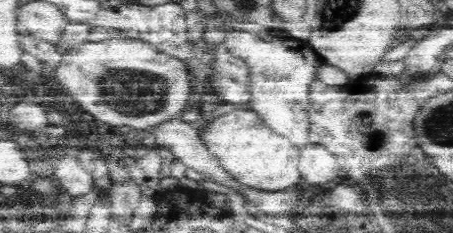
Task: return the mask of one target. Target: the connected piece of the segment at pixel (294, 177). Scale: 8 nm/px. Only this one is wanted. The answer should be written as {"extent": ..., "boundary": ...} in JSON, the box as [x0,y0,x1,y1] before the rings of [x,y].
{"extent":[198,108,301,192],"boundary":[[[236,108],[201,124],[198,133],[201,142],[217,158],[222,170],[240,185],[274,192],[293,189],[301,181],[297,171],[299,151],[289,143],[289,139],[273,133],[257,112]]]}

